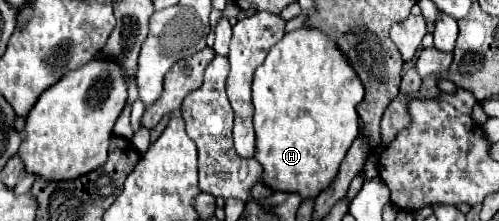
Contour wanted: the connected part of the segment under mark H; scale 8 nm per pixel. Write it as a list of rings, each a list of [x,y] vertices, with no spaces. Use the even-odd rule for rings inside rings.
[[[299,28],[285,34],[255,70],[253,78],[255,160],[263,166],[261,182],[275,192],[297,192],[303,200],[317,198],[335,180],[345,152],[359,134],[359,116],[355,108],[361,100],[361,80],[353,76],[353,68],[345,64],[345,56],[325,40],[323,32],[317,32],[317,28]]]

